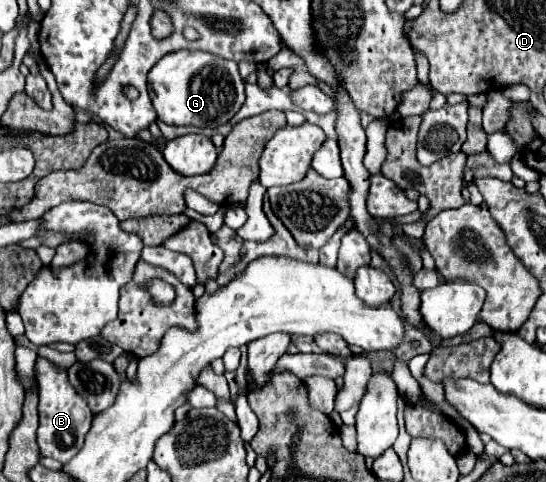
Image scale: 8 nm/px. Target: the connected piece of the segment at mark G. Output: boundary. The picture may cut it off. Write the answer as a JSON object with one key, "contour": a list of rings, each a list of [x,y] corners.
{"contour":[[[177,50],[167,54],[149,72],[149,92],[157,118],[175,126],[209,126],[217,128],[229,122],[245,102],[245,84],[237,64],[201,50]]]}

